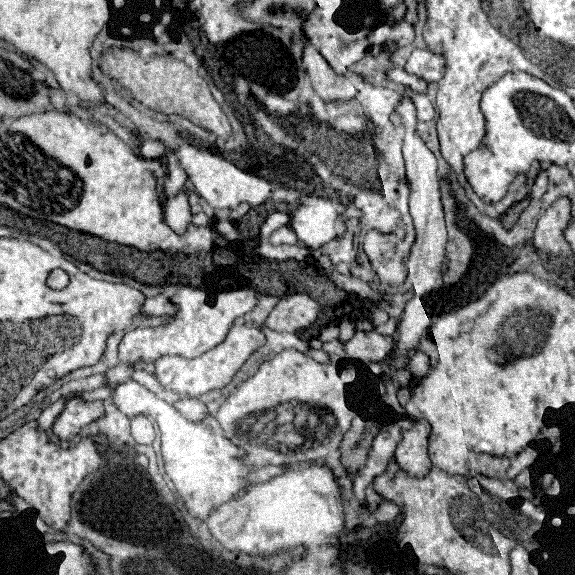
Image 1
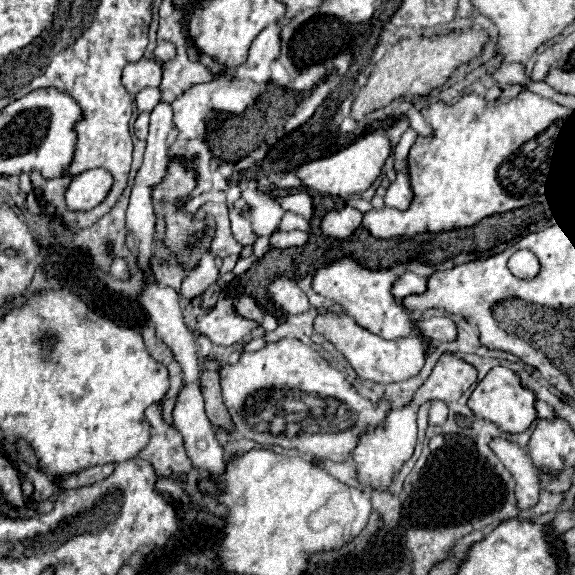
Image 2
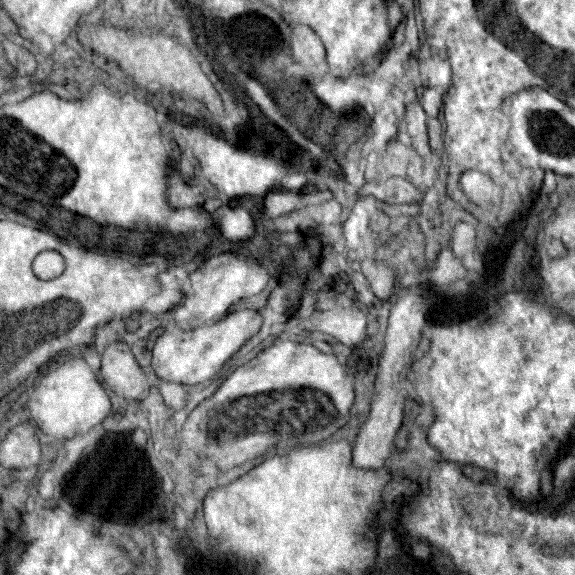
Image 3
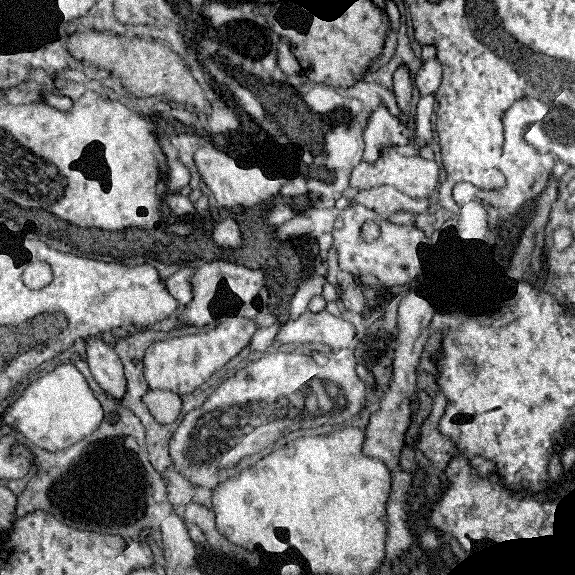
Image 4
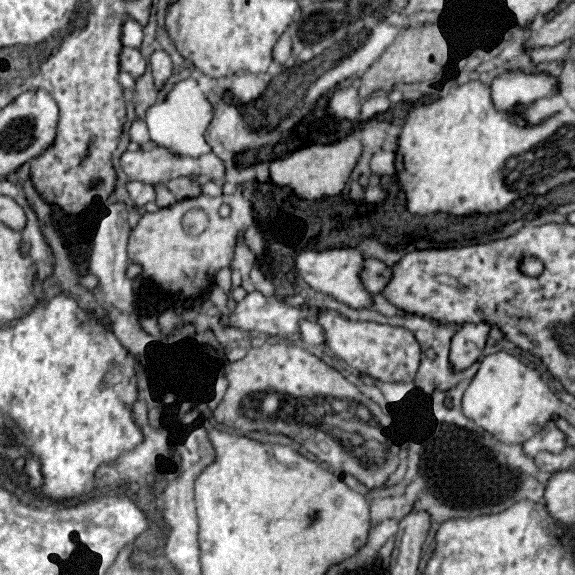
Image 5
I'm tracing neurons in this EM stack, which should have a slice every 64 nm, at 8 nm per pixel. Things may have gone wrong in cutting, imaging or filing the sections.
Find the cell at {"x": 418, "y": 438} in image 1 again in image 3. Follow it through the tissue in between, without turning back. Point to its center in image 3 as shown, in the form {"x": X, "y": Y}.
{"x": 414, "y": 462}

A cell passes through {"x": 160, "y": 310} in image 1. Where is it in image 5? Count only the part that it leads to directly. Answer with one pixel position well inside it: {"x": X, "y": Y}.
{"x": 376, "y": 275}

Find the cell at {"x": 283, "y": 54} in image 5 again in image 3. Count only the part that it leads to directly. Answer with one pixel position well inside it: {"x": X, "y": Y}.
{"x": 308, "y": 51}

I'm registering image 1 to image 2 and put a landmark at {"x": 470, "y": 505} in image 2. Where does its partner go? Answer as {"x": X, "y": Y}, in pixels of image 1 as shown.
{"x": 109, "y": 519}

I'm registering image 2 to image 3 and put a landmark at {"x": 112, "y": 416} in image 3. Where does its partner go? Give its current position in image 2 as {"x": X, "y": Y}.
{"x": 462, "y": 416}

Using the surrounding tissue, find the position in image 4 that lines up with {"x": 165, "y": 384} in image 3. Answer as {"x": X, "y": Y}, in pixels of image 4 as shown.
{"x": 156, "y": 394}

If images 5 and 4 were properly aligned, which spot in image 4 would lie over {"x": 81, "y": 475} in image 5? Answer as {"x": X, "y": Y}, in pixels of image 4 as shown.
{"x": 502, "y": 465}

